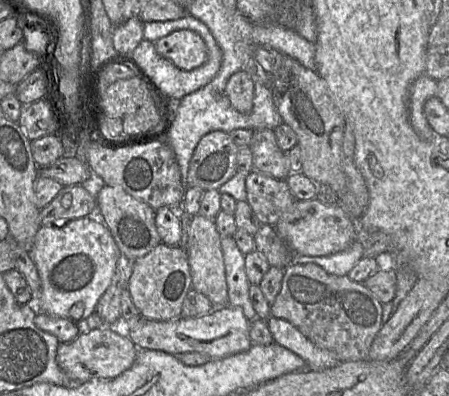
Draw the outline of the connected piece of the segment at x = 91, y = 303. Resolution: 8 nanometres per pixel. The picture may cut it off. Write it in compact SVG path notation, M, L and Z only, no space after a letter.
M90 217L69 220L65 224L41 225L28 251L41 281L34 307L38 313L79 323L97 310L97 304L109 287L121 252L108 227Z

